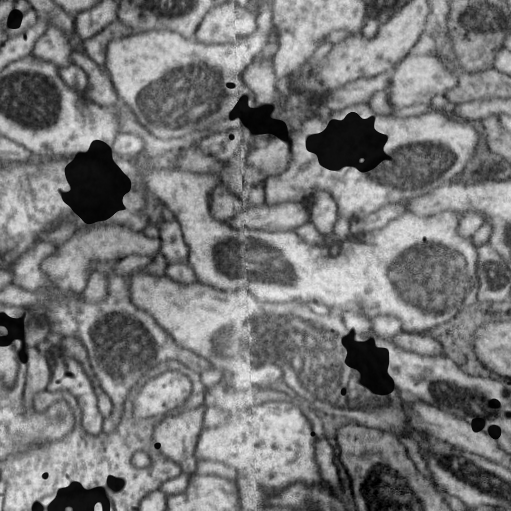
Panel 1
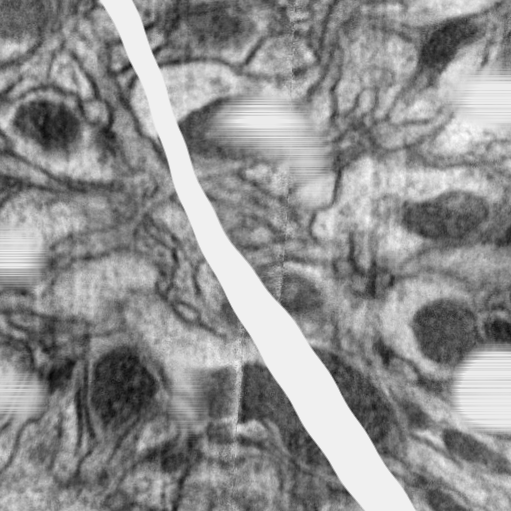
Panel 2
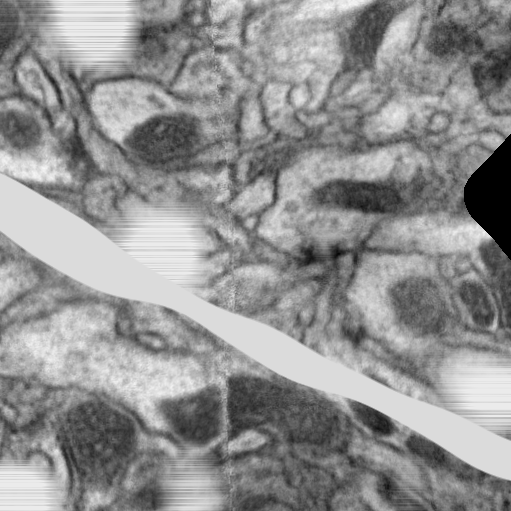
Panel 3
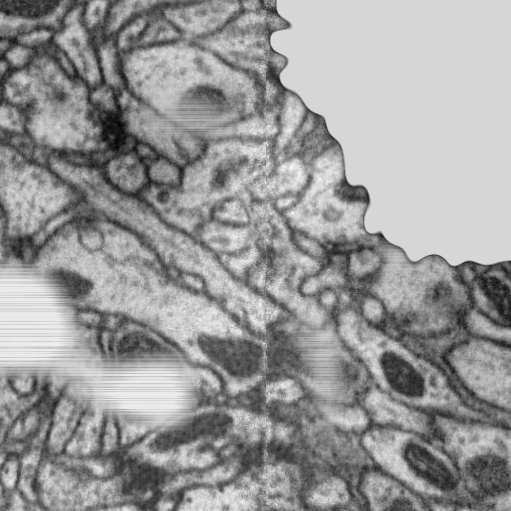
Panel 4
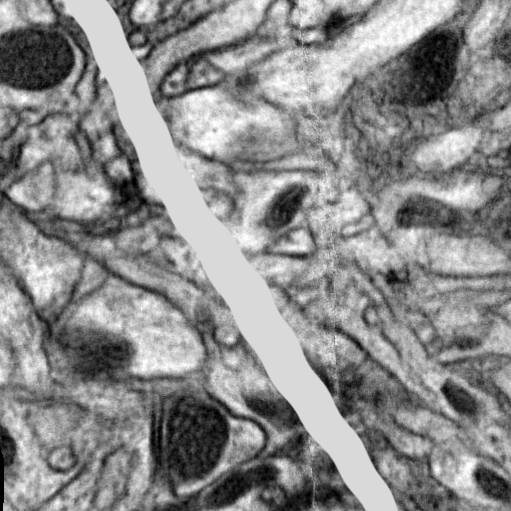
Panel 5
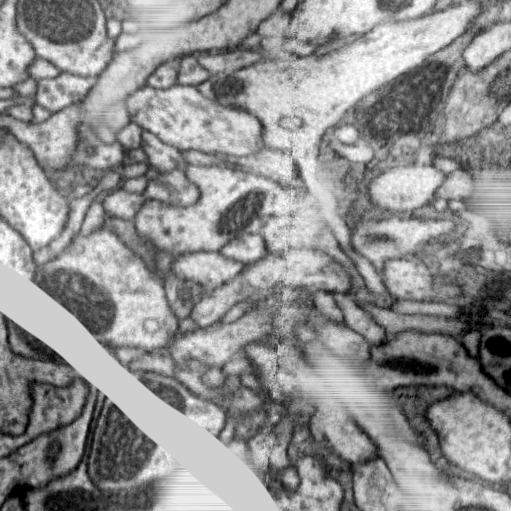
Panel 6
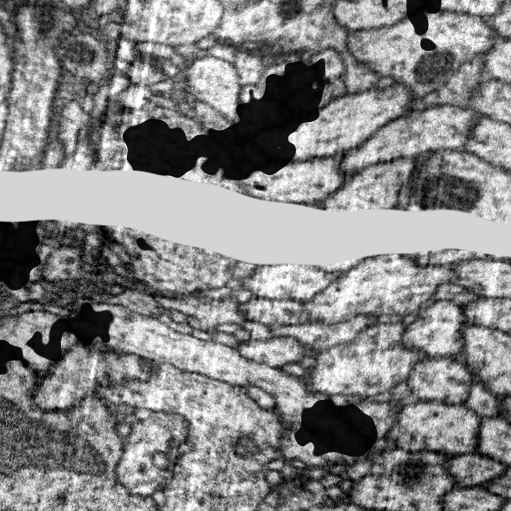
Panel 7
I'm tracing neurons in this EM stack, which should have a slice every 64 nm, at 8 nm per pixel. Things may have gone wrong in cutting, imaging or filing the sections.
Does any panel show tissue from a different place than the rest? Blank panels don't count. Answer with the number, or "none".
7

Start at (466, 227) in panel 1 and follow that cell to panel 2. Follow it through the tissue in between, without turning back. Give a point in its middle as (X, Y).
(481, 293)

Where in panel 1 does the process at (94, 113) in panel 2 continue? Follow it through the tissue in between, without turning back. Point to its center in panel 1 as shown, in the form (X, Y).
(74, 77)

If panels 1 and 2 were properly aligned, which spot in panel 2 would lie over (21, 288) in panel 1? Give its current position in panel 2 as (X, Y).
(30, 310)

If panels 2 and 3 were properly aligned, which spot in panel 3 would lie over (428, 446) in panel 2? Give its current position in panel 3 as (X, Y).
(394, 451)

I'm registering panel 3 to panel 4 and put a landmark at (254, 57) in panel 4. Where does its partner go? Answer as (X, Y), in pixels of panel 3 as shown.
(205, 93)

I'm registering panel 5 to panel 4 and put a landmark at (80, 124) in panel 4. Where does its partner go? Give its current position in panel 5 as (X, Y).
(96, 193)

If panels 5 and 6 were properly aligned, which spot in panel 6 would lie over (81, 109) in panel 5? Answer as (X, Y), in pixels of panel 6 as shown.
(98, 72)

